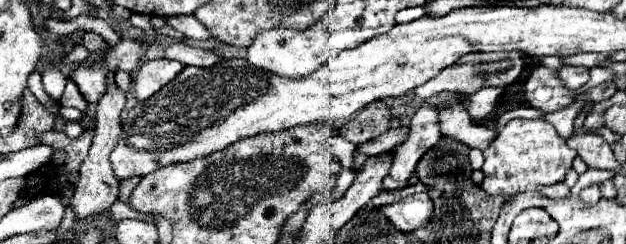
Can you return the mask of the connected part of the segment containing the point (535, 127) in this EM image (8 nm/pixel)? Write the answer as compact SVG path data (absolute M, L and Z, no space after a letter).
M512 119L498 131L490 147L484 149L484 181L480 189L490 195L536 191L538 187L562 181L574 157L576 151L566 145L566 139L562 139L550 123L542 119Z

